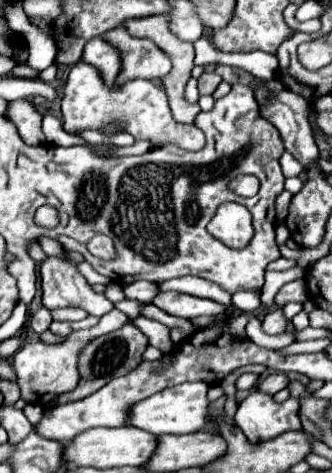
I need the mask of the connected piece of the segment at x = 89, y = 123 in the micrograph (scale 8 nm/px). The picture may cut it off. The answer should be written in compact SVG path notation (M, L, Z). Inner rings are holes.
M80 61L72 67L64 97L62 97L62 123L68 133L78 133L80 129L102 129L110 125L124 125L130 135L152 143L152 147L164 147L172 141L178 141L186 129L182 123L174 121L164 88L154 85L146 79L128 81L120 87L106 87L100 79L100 73Z

